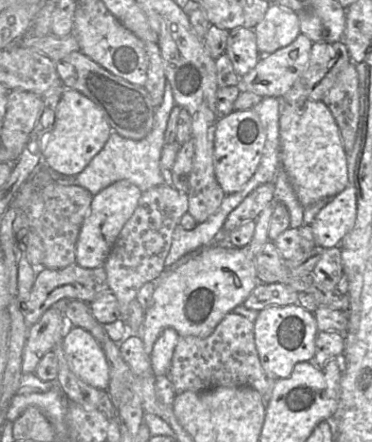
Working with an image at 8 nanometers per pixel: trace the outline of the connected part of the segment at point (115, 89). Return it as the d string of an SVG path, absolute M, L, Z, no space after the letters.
M80 50L68 54L55 63L63 86L83 94L94 102L103 112L112 133L117 133L125 139L138 141L151 131L155 107L143 86L132 84L113 75Z

